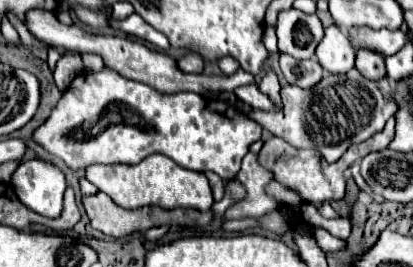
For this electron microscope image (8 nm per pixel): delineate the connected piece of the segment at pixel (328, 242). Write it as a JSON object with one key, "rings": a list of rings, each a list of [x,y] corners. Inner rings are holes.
{"rings":[[[315,229],[315,239],[323,251],[335,251],[335,249],[341,249],[345,245],[345,241],[325,233],[325,229]]]}

